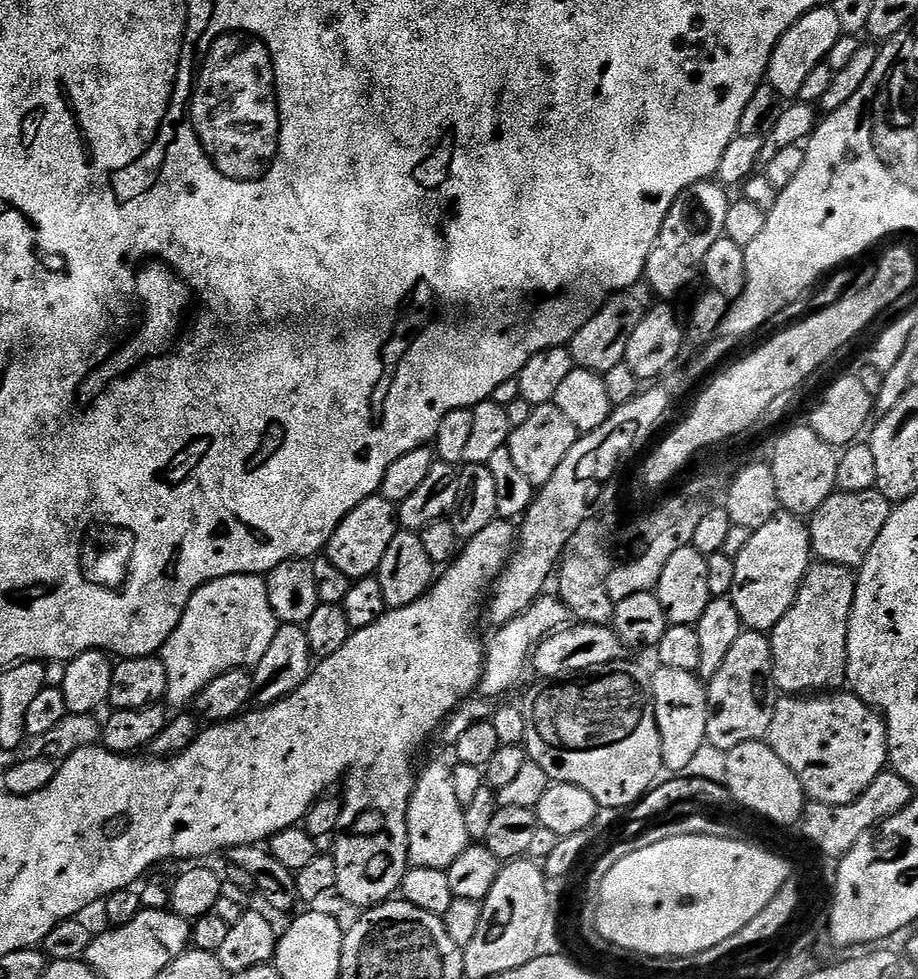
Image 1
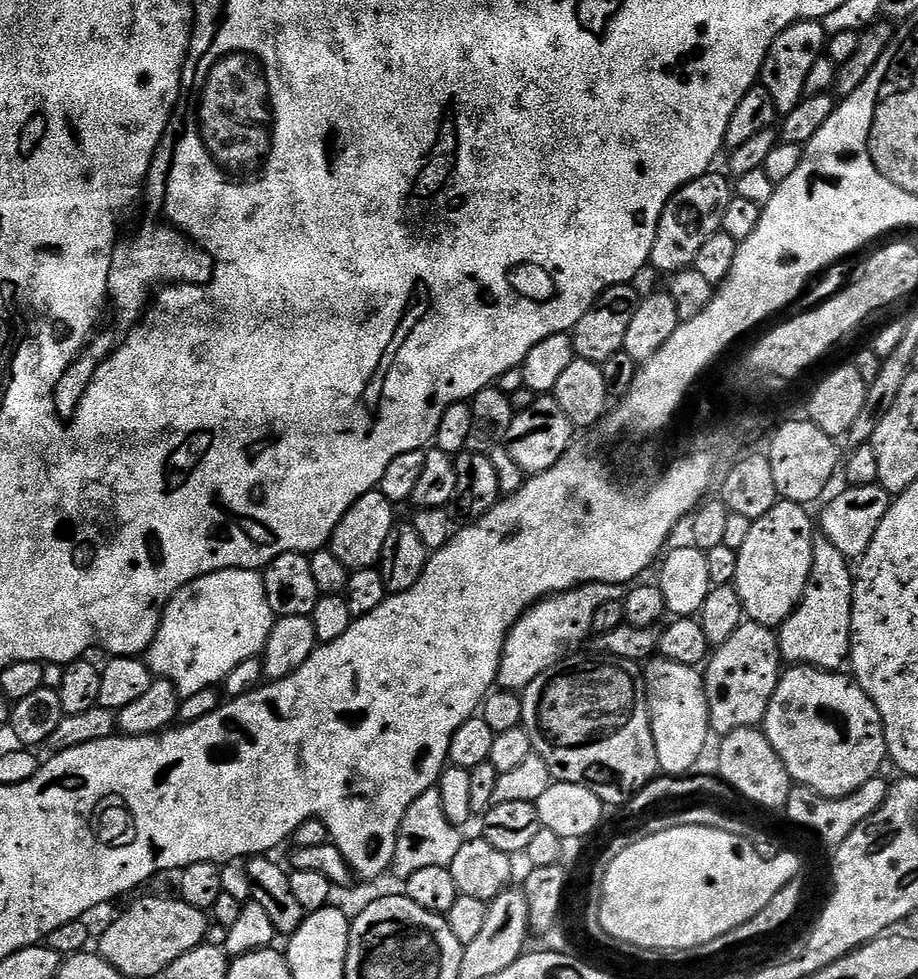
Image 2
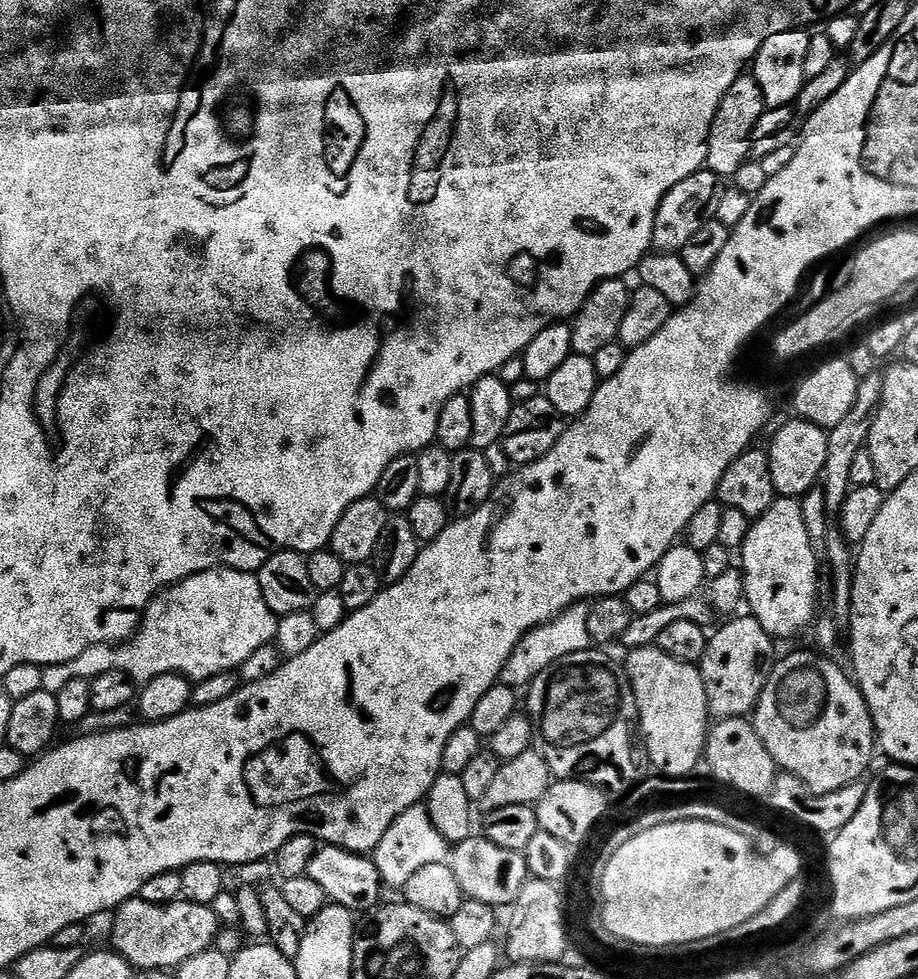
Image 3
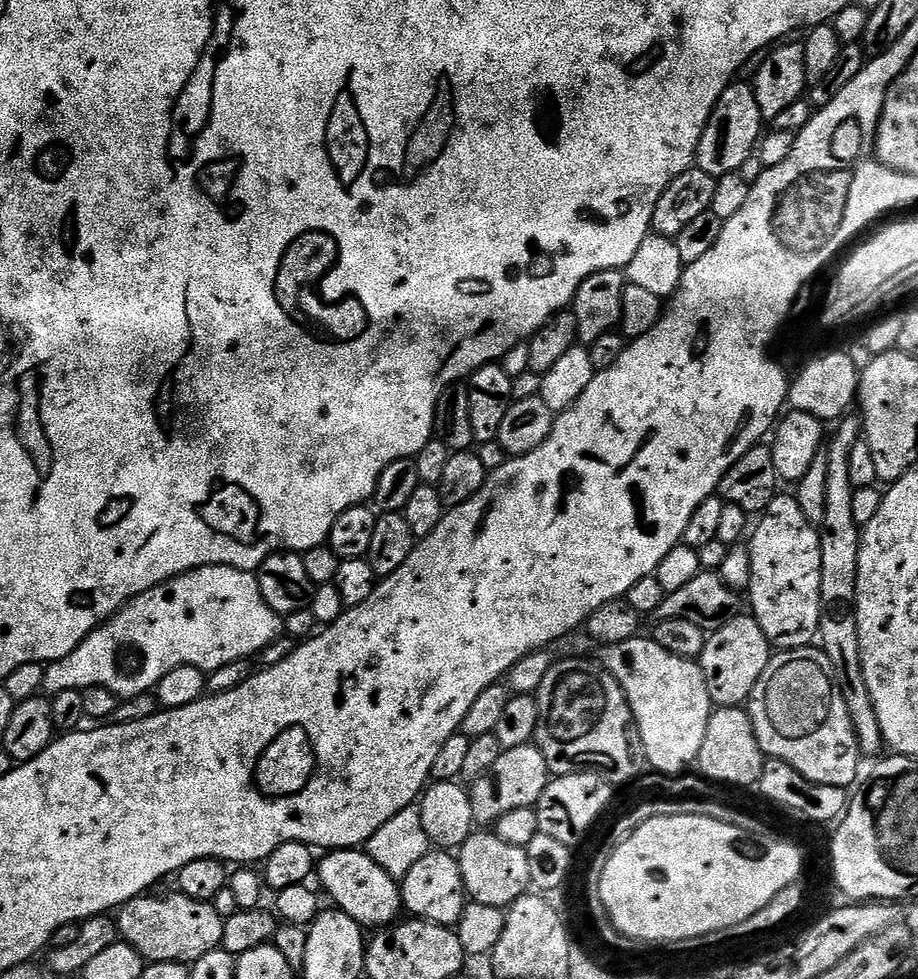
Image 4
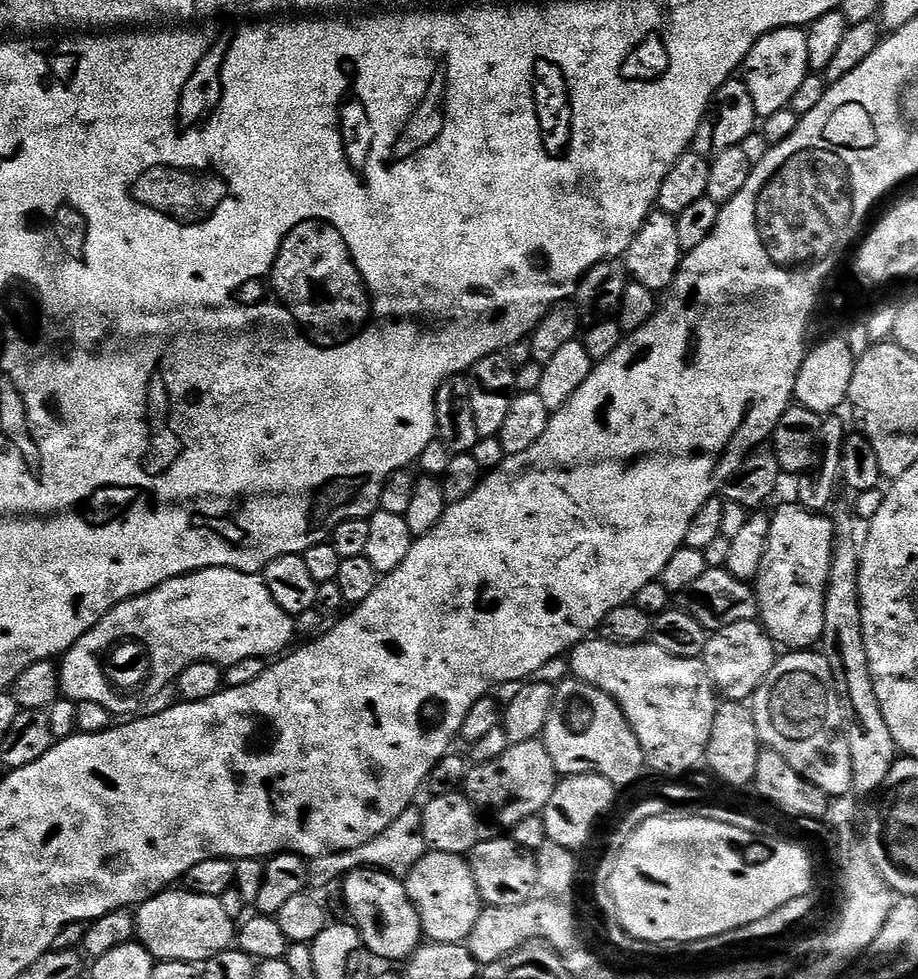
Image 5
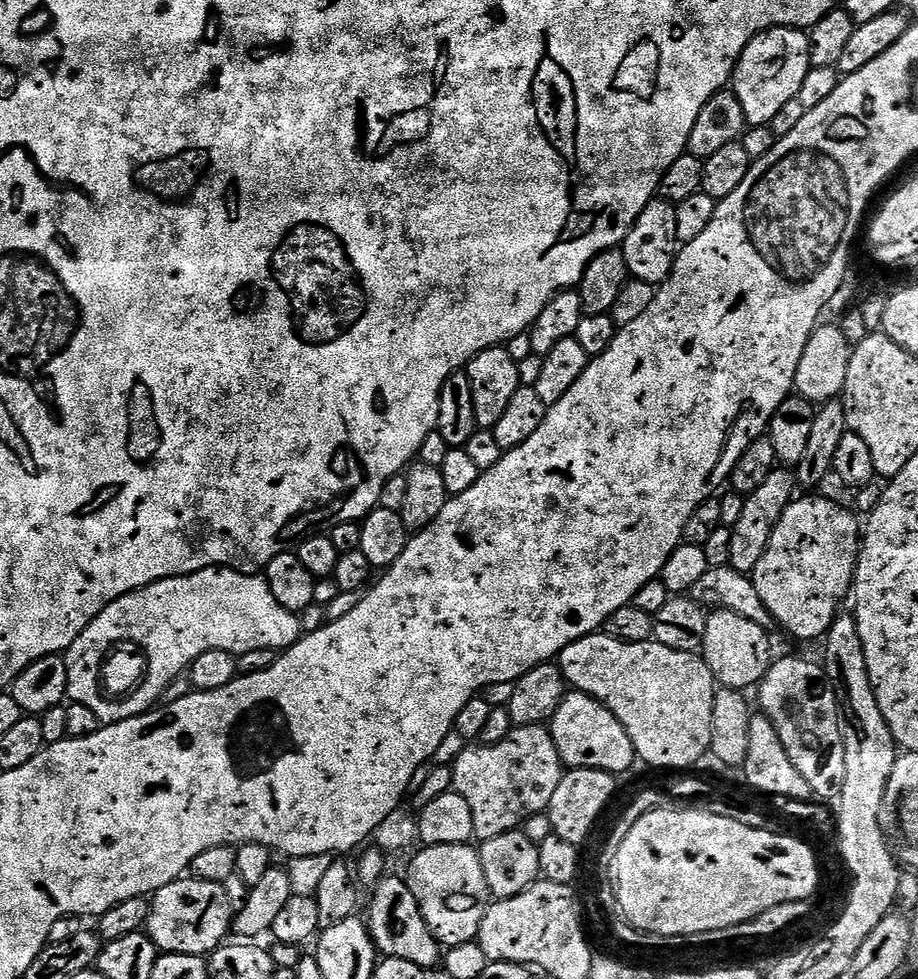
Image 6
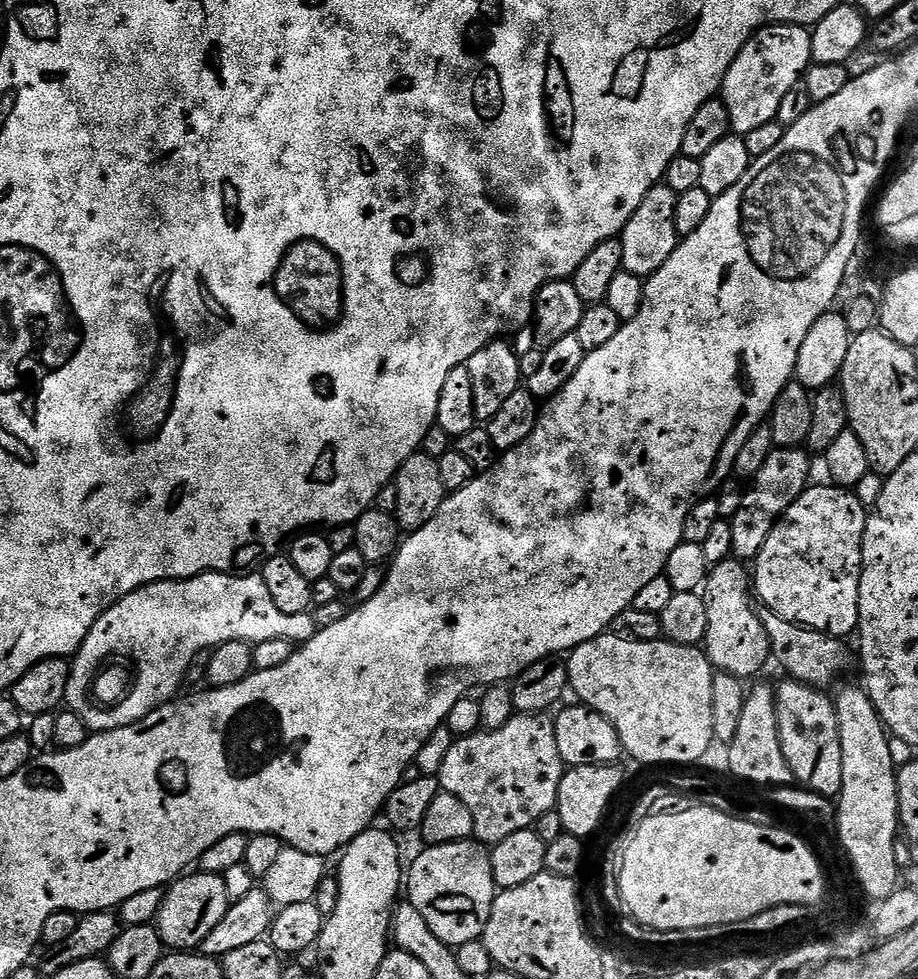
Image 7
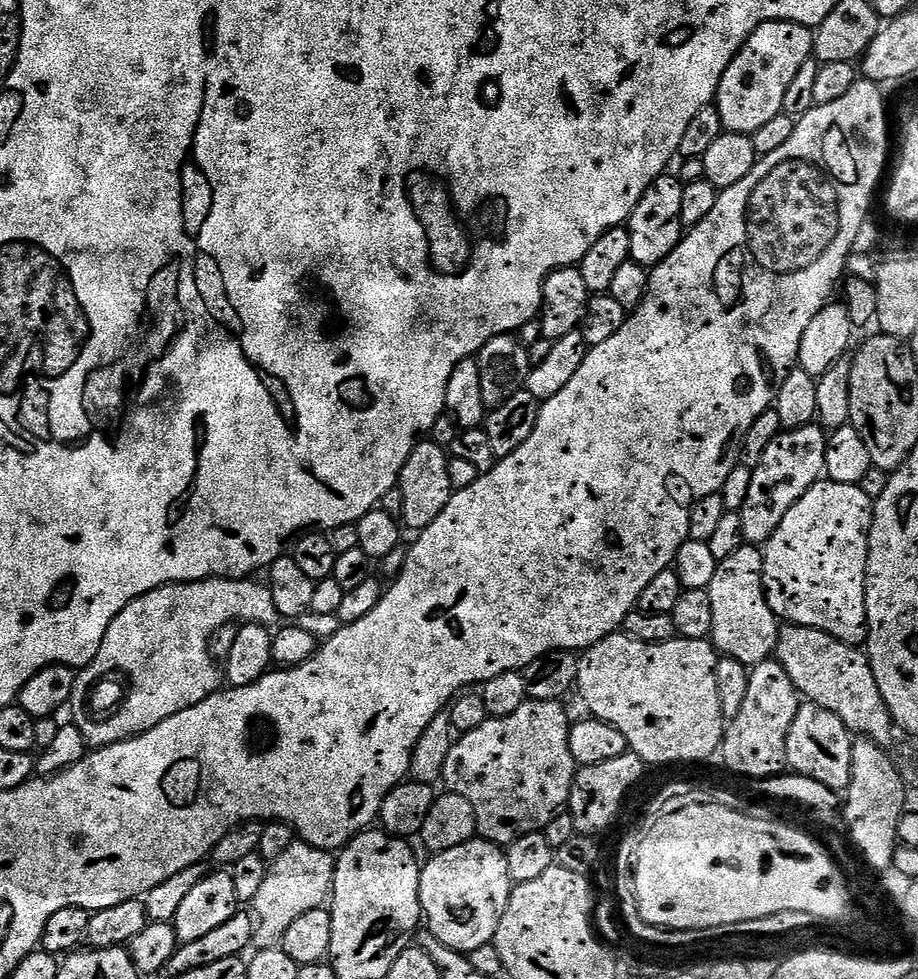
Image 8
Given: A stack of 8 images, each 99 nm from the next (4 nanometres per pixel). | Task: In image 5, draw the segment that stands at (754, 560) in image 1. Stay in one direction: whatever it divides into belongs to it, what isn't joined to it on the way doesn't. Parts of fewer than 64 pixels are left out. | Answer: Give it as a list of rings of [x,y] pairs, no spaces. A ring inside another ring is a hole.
[[[799,503],[784,504],[776,513],[771,513],[770,538],[762,566],[754,581],[755,594],[759,604],[759,623],[763,624],[769,636],[784,650],[812,650],[824,638],[825,586],[832,565],[832,547],[836,545],[836,529],[827,515],[808,512]]]

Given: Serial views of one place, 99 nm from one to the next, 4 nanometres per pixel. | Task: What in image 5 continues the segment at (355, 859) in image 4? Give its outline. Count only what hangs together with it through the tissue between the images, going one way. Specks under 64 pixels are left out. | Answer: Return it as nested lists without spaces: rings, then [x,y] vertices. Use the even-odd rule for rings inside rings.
[[[356,868],[343,877],[344,904],[348,907],[351,923],[360,932],[360,937],[373,957],[384,960],[407,961],[408,957],[420,947],[422,943],[422,929],[418,910],[414,902],[410,902],[408,885],[399,876],[392,876],[389,872],[383,872],[381,868]]]

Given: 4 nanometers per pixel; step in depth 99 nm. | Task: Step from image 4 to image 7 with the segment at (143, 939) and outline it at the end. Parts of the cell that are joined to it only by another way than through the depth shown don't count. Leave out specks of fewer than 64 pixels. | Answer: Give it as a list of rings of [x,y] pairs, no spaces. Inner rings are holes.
[[[196,870],[172,881],[164,893],[164,900],[160,904],[160,913],[156,915],[154,927],[169,949],[196,950],[203,945],[210,930],[214,930],[214,926],[222,922],[229,907],[230,901],[223,875]]]

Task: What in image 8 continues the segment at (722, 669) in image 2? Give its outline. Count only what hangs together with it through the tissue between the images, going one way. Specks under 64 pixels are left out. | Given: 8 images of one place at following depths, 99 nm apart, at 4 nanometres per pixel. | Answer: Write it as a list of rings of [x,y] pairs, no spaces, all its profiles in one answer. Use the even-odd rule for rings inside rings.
[[[743,546],[725,560],[719,561],[708,593],[710,606],[714,610],[710,639],[712,647],[721,657],[729,656],[751,666],[760,664],[775,653],[782,624],[764,597],[764,553],[759,547]]]

